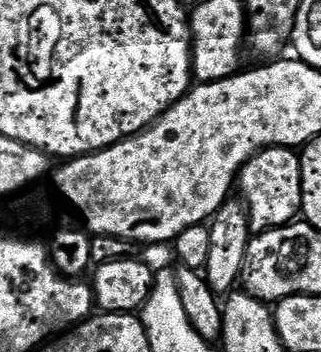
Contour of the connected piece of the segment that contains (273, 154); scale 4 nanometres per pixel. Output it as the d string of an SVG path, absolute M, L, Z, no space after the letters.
M267 147L259 151L240 170L238 191L241 191L242 202L248 208L248 222L257 232L267 231L269 227L285 227L301 214L302 173L299 154L286 147Z

